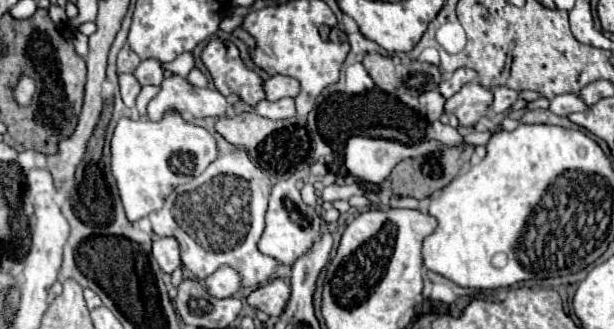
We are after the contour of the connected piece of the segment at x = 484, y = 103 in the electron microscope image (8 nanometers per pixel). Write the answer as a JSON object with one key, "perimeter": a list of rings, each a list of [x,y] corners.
{"perimeter":[[[468,82],[456,92],[452,98],[446,100],[444,112],[454,114],[464,128],[474,128],[480,118],[490,114],[490,98],[492,92],[478,82]]]}

